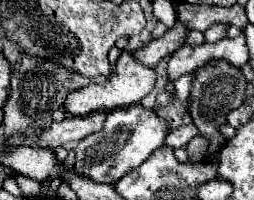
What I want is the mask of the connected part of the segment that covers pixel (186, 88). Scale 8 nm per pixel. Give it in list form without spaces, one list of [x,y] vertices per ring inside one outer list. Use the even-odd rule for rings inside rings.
[[[184,74],[182,78],[178,78],[174,82],[174,98],[178,102],[186,102],[186,98],[190,94],[190,88],[192,88],[192,74]]]

